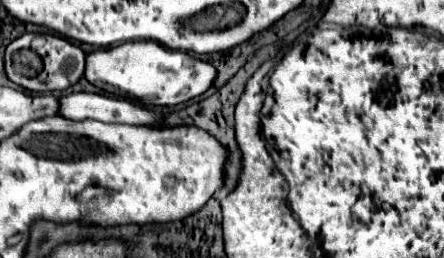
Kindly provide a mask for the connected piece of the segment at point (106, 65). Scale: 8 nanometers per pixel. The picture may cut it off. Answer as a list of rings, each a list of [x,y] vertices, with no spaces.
[[[153,41],[123,43],[109,49],[99,49],[89,53],[85,59],[85,79],[91,85],[103,89],[103,85],[109,83],[131,97],[161,107],[173,107],[203,95],[213,85],[215,75],[217,71],[213,65],[195,59],[189,53],[169,51]]]

